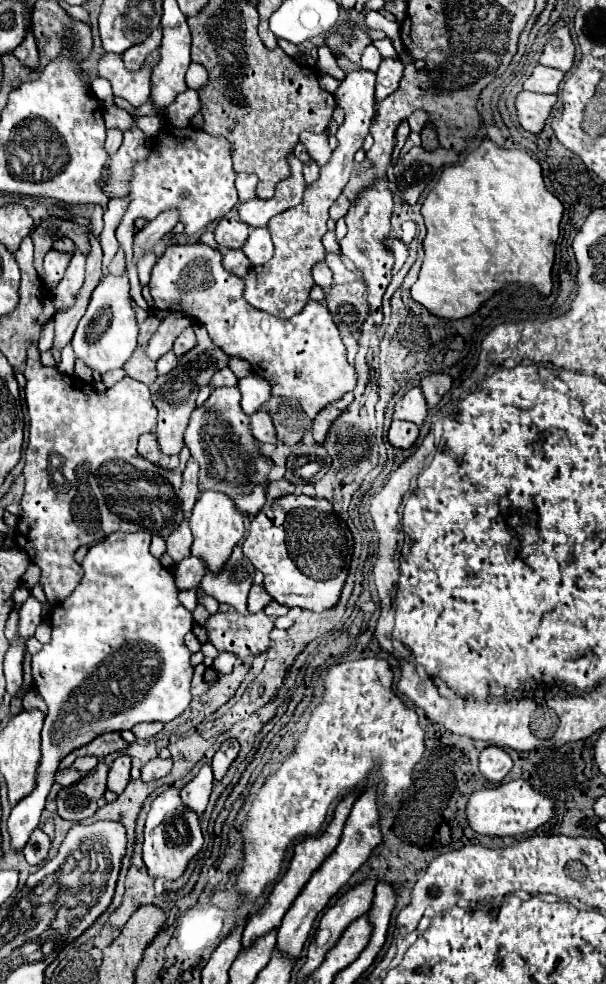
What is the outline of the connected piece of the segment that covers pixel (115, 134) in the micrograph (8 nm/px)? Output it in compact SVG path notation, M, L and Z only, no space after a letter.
M108 130L108 138L106 138L106 152L114 154L122 144L122 132L120 130Z

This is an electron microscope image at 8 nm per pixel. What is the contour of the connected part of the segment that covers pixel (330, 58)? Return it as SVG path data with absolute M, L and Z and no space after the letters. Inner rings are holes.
M321 46L318 48L318 59L316 61L316 67L322 74L330 74L342 82L345 79L345 73L338 66L336 58L331 53L328 47Z

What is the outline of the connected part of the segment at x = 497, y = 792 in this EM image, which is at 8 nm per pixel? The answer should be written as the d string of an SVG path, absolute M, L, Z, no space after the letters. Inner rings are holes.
M512 780L500 784L498 788L476 790L466 806L466 814L472 830L488 836L514 836L514 838L530 836L542 824L552 820L554 812L556 812L556 798L534 790L532 784L528 784L526 780Z

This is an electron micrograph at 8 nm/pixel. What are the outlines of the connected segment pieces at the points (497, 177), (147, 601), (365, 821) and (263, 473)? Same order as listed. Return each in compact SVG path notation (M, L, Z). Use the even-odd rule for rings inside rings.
M484 138L458 168L444 168L438 184L428 192L422 204L422 216L428 228L424 238L424 262L412 298L428 312L458 320L470 316L506 282L522 282L536 286L542 296L552 292L552 264L558 240L558 224L562 220L562 204L546 190L542 168L526 150L508 150Z
M110 534L88 550L82 568L82 580L90 582L80 582L78 588L52 610L52 640L32 656L34 686L48 704L48 716L42 728L42 762L38 784L30 796L12 808L8 818L10 846L14 852L22 850L30 838L30 832L38 828L46 796L54 782L54 772L66 754L106 732L130 730L140 722L166 724L180 716L192 698L190 682L194 670L190 666L190 650L184 646L184 636L192 628L192 612L180 604L172 572L150 554L150 534Z
M374 788L360 794L358 800L354 802L350 816L344 824L344 832L340 838L340 844L336 846L336 850L322 862L322 866L312 874L312 878L308 880L308 884L304 886L304 890L298 894L298 898L294 900L294 904L290 906L290 910L286 912L280 928L278 928L278 940L276 940L276 950L288 954L290 958L298 960L300 952L304 948L304 942L308 938L308 932L316 920L316 916L324 910L324 906L328 904L328 900L350 880L350 876L368 860L372 848L376 844L380 844L382 834L378 828L378 808L376 808L376 792Z
M238 386L214 388L210 398L192 412L184 440L192 456L200 462L200 492L202 488L228 492L246 514L256 514L264 506L264 488L268 484L272 460L262 456L258 442L250 434L248 416L240 408Z

